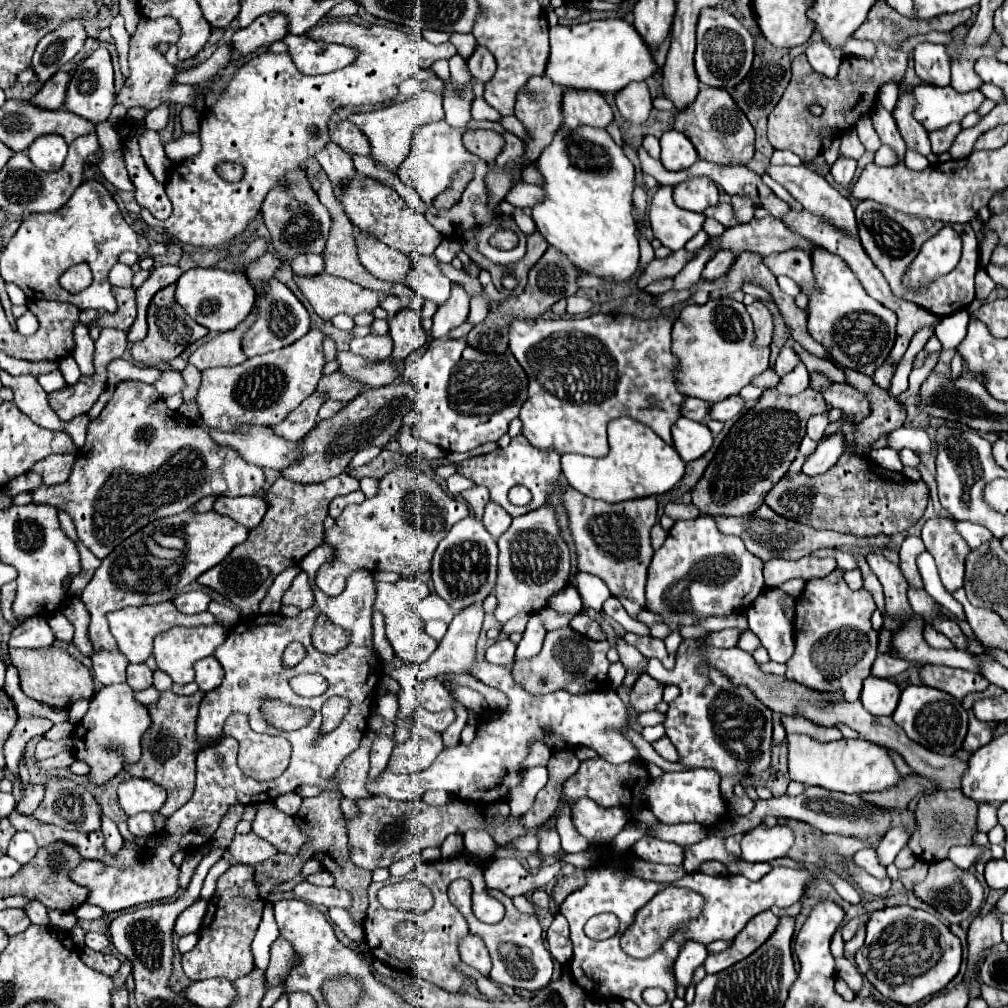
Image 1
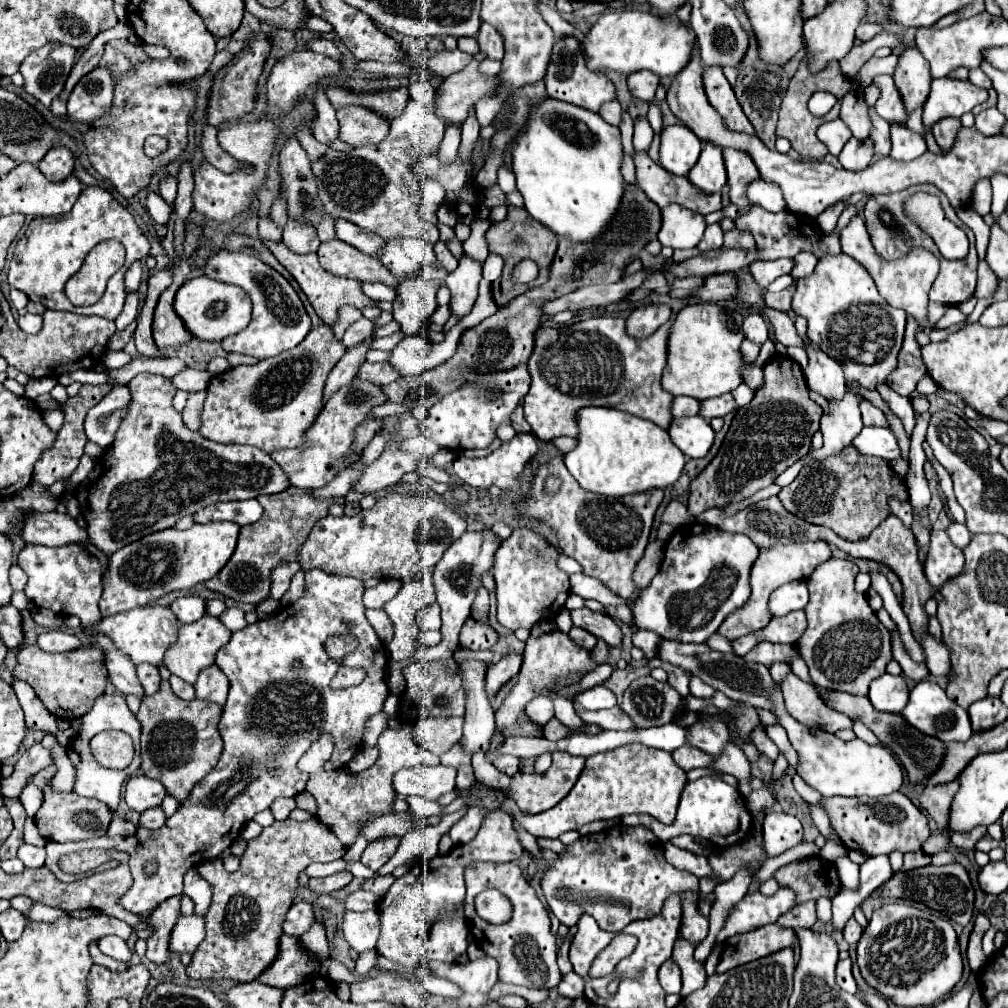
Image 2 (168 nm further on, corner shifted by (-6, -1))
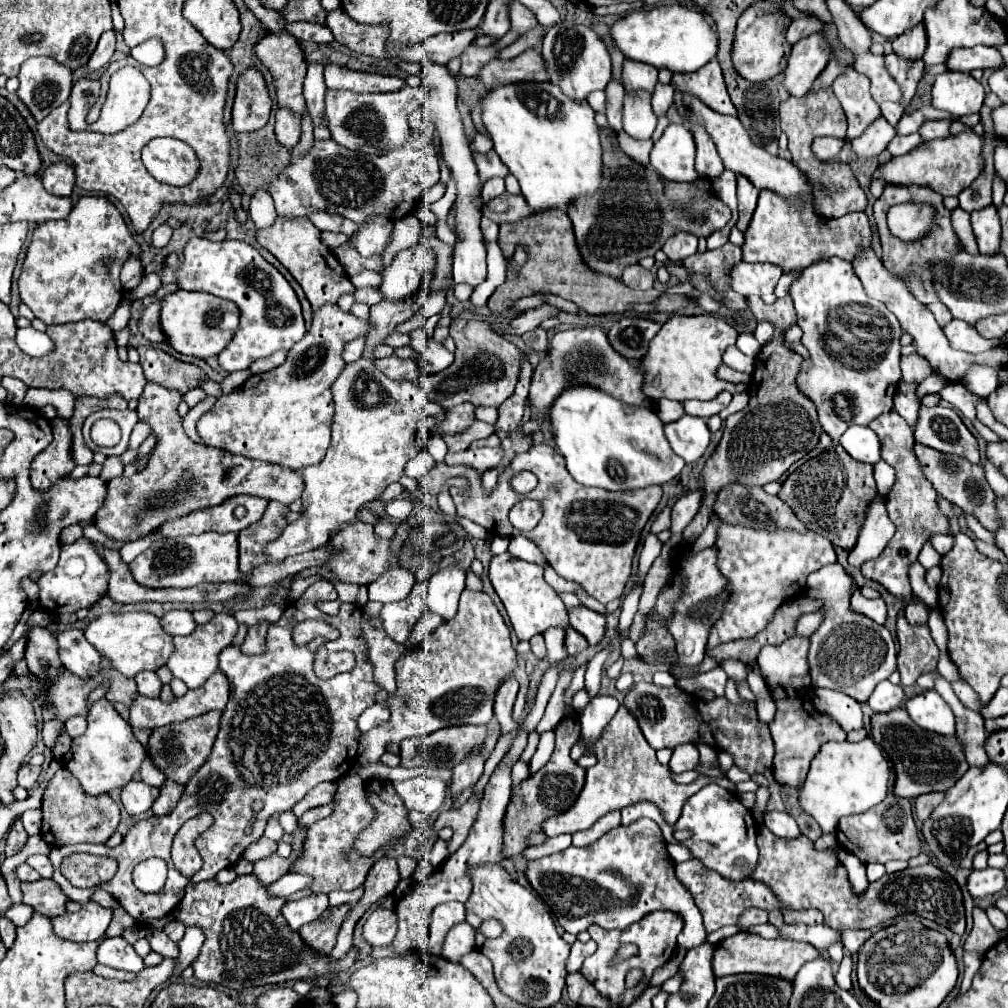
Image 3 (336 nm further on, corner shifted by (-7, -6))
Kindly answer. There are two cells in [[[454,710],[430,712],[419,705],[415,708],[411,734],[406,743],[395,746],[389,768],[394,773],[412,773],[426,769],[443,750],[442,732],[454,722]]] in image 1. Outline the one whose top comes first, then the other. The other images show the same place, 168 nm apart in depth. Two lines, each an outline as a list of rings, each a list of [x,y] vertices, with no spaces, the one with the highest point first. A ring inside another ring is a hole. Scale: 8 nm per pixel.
[[[419,705],[415,708],[413,721],[419,722],[419,724],[423,724],[423,726],[427,726],[427,728],[431,728],[434,732],[442,735],[442,732],[445,732],[449,728],[455,718],[456,714],[454,710],[430,712]]]
[[[413,721],[409,739],[393,748],[388,766],[394,773],[422,771],[443,750],[442,742],[441,734]]]

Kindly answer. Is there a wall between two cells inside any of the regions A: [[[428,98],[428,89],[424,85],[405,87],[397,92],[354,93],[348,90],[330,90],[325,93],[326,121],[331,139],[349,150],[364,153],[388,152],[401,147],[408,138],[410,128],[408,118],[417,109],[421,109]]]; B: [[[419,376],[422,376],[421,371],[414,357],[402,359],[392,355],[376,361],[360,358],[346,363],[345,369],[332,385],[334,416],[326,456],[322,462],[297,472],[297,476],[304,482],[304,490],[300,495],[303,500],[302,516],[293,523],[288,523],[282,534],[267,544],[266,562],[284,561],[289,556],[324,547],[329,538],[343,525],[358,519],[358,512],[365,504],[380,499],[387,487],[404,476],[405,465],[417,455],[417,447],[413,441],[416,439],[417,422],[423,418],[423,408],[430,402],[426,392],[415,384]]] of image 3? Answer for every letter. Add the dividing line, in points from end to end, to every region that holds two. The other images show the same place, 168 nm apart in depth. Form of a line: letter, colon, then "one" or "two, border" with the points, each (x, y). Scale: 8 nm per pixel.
A: one
B: two, border (374, 361), (373, 364), (388, 377), (414, 382)

